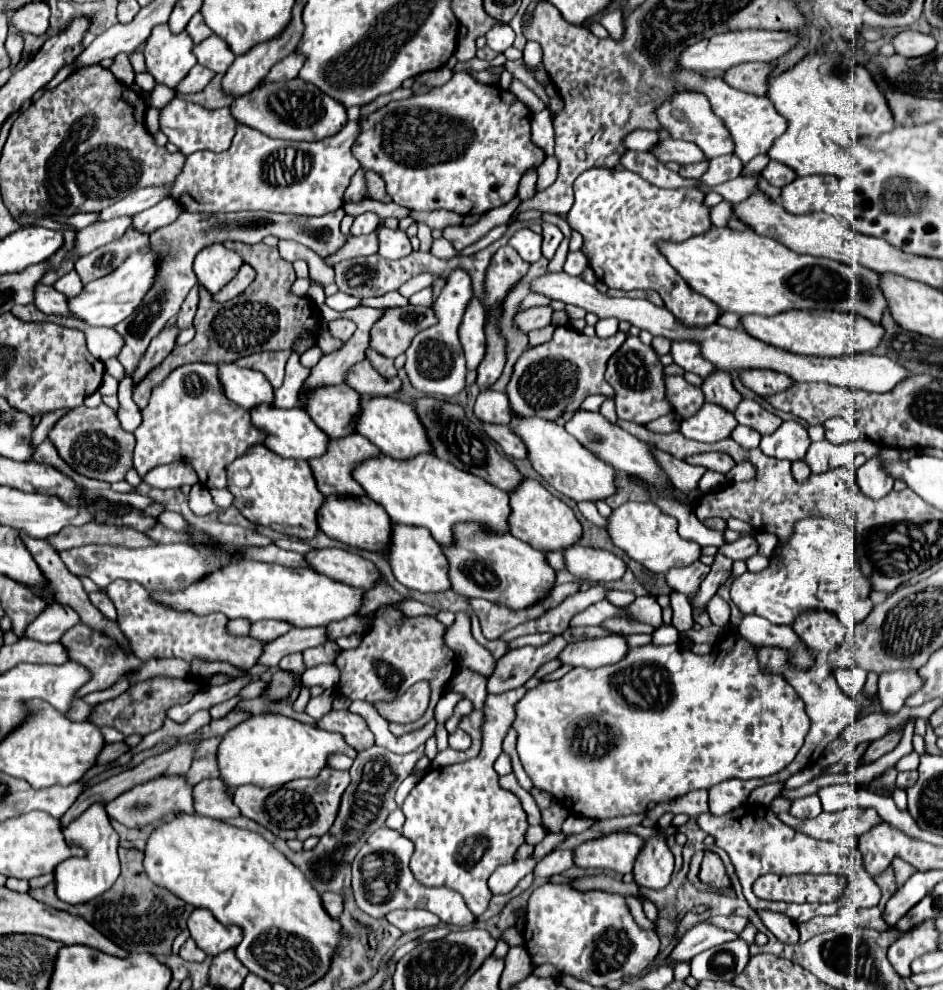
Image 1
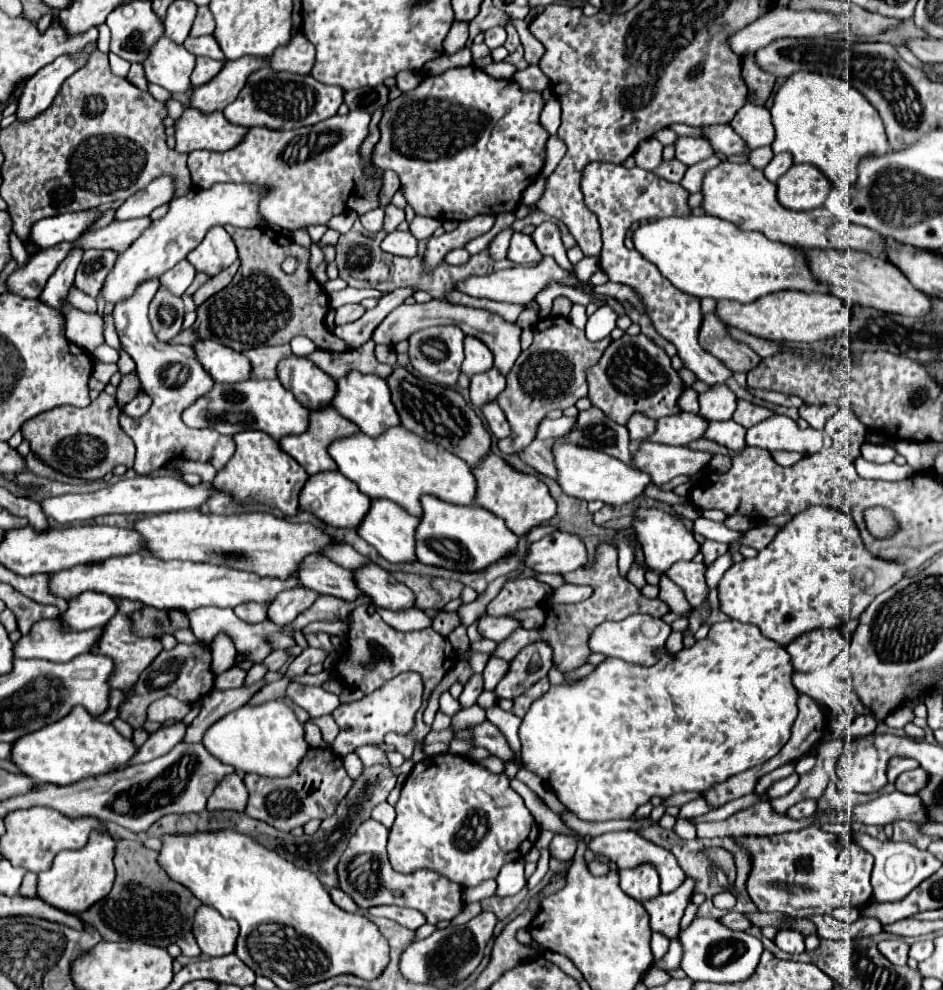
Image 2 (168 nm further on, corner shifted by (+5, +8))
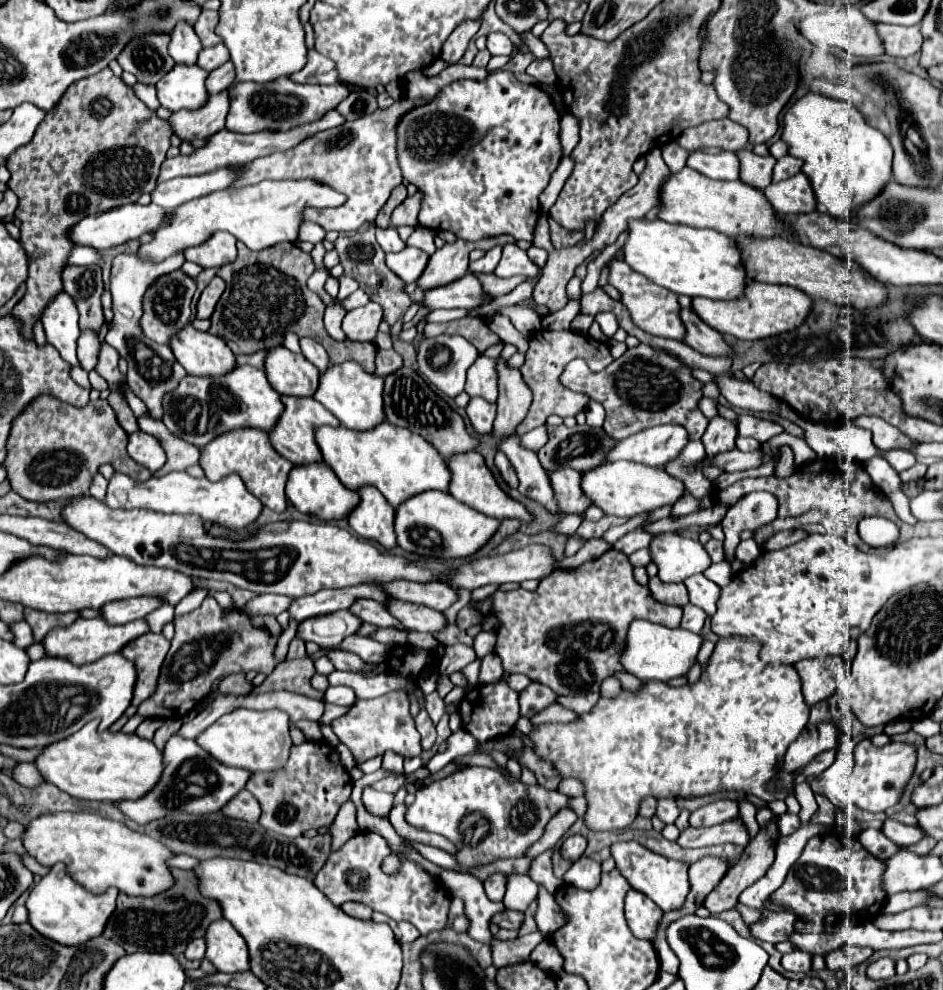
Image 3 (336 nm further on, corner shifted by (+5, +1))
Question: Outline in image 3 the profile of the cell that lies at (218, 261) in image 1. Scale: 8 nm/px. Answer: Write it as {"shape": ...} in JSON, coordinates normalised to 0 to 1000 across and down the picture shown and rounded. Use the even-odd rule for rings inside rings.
{"shape":[[[226,235],[215,247],[207,247],[203,252],[196,252],[196,262],[205,264],[213,270],[234,270],[239,266],[249,264],[251,241],[245,235]]]}

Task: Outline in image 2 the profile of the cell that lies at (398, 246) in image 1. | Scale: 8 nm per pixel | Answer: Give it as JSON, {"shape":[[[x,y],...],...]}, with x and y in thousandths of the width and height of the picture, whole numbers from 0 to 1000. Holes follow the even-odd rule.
{"shape":[[[419,232],[406,240],[404,251],[419,259],[440,259],[442,257],[442,240],[434,232],[432,234]]]}

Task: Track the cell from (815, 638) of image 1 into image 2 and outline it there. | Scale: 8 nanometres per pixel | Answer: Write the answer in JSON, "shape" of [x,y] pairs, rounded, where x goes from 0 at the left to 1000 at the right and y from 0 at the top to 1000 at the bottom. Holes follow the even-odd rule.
{"shape":[[[858,636],[849,640],[832,657],[839,663],[841,675],[847,679],[860,679],[869,673],[877,673],[896,653],[892,636]]]}

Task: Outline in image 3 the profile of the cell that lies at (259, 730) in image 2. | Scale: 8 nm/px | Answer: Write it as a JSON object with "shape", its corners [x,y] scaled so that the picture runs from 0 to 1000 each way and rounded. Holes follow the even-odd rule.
{"shape":[[[249,716],[247,720],[241,720],[232,724],[226,732],[222,732],[207,751],[224,761],[232,771],[241,775],[256,775],[266,781],[270,779],[287,779],[298,773],[302,773],[309,757],[309,744],[306,744],[306,724],[298,716],[285,716],[285,718],[264,718],[264,716]]]}

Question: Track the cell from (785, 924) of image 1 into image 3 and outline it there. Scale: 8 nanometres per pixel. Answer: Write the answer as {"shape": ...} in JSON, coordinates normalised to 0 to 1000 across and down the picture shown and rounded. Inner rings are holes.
{"shape":[[[841,961],[841,963],[830,965],[828,975],[830,979],[841,981],[841,983],[856,983],[860,981],[860,965],[854,961]]]}

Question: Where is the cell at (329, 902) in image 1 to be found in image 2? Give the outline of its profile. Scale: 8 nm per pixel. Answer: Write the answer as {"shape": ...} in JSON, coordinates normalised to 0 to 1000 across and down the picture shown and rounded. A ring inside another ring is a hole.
{"shape":[[[351,897],[349,903],[351,903],[351,909],[353,909],[359,917],[364,917],[366,921],[379,921],[379,919],[381,919],[379,913],[372,909],[372,905],[364,903],[359,897]]]}

